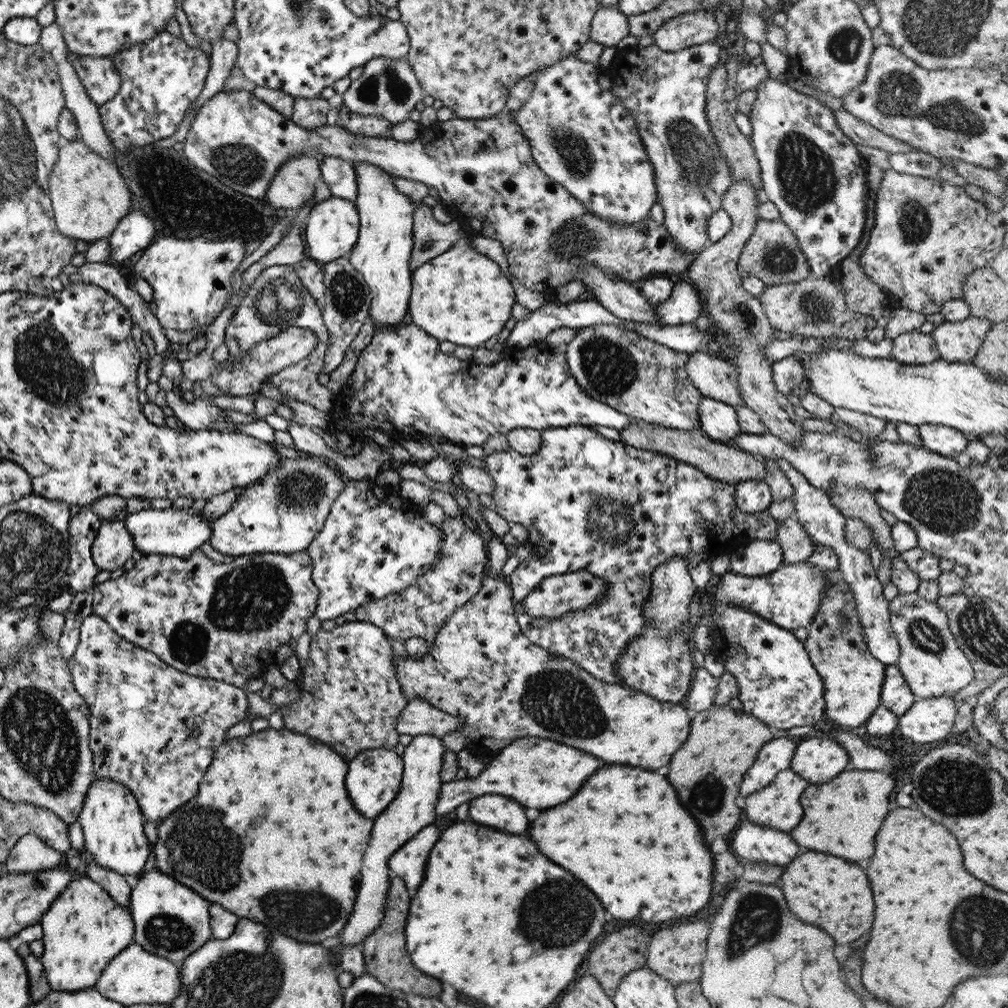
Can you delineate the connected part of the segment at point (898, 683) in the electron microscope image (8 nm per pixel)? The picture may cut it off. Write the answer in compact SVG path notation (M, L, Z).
M886 665L880 692L881 702L889 712L901 716L915 701L897 665Z

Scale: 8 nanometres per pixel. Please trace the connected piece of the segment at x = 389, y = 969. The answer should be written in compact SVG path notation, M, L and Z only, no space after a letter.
M391 875L388 883L385 902L382 904L381 922L378 922L378 925L365 935L359 944L364 964L367 966L366 974L374 976L383 986L391 990L400 990L402 993L417 994L417 996L437 996L441 992L439 982L415 970L407 958L407 952L401 950L405 948L403 924L407 918L407 904L409 904L409 894L405 892L404 882L401 878Z

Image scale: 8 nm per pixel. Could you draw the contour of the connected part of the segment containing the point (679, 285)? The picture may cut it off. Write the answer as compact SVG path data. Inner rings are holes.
M674 277L673 290L665 302L655 306L658 321L662 326L678 326L692 323L699 315L703 315L703 304L697 292L689 282Z

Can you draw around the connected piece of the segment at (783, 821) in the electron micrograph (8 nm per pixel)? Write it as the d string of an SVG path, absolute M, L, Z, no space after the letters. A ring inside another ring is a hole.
M786 768L775 776L771 784L745 798L743 821L787 832L801 820L799 796L807 782Z

